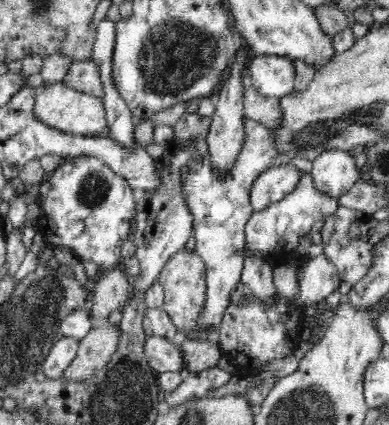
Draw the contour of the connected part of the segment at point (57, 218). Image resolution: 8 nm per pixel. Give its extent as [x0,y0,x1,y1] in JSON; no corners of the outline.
[38,156,137,274]

